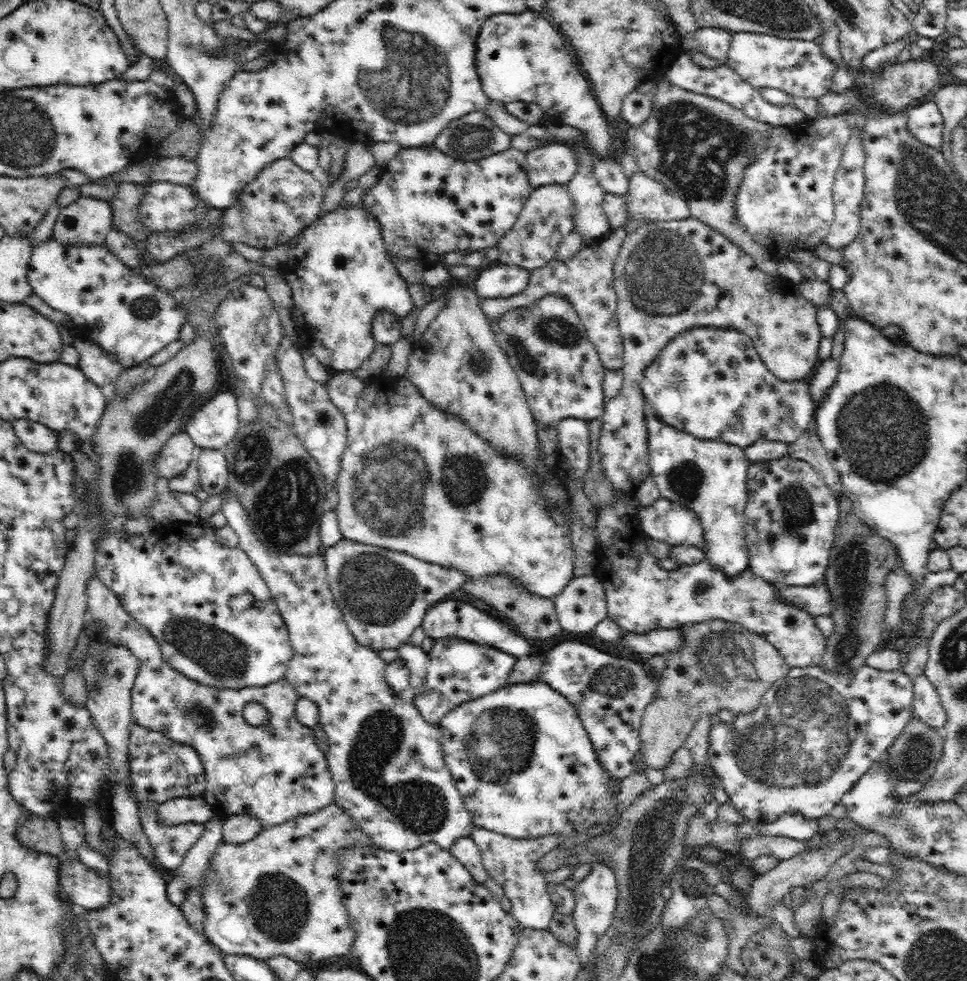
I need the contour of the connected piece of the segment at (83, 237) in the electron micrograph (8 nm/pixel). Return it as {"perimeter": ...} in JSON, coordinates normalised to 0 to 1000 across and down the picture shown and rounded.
{"perimeter":[[[83,200],[77,208],[62,213],[54,242],[68,251],[109,249],[116,224],[111,204]]]}

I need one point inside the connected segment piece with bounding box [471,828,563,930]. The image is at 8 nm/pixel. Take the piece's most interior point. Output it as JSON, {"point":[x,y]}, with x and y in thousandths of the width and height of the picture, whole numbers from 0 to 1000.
{"point":[528,879]}

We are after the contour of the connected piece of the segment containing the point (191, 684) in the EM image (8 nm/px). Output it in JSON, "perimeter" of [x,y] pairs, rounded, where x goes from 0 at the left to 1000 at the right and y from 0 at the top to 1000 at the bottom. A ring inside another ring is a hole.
{"perimeter":[[[99,585],[90,595],[91,629],[108,639],[116,656],[132,660],[145,673],[145,681],[135,703],[135,730],[145,740],[170,747],[176,754],[194,759],[203,765],[212,784],[214,801],[209,813],[217,820],[221,830],[231,833],[252,830],[267,835],[272,844],[285,843],[298,836],[309,834],[335,822],[346,813],[346,799],[339,775],[327,759],[323,741],[314,740],[306,732],[305,718],[309,713],[296,690],[273,699],[252,699],[246,703],[230,703],[225,699],[211,699],[187,685],[180,683],[169,671],[165,657],[141,630],[124,616],[122,609]],[[257,716],[267,716],[278,726],[276,739],[257,738],[250,725]]]}

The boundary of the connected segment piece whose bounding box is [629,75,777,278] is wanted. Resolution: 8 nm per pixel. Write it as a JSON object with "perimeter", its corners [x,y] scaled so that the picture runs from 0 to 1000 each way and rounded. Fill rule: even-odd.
{"perimeter":[[[687,76],[680,82],[685,82],[685,84],[677,92],[672,118],[669,118],[662,128],[653,133],[651,155],[658,161],[657,164],[662,175],[687,192],[697,195],[703,202],[711,206],[714,221],[720,221],[761,248],[778,261],[783,272],[789,275],[790,279],[796,283],[802,281],[804,271],[800,261],[795,254],[784,249],[764,229],[760,213],[760,202],[765,187],[768,185],[770,173],[782,163],[783,157],[791,150],[791,145],[796,141],[797,133],[802,128],[793,124],[784,124],[769,116],[769,113],[759,110],[748,102],[697,88]]]}

